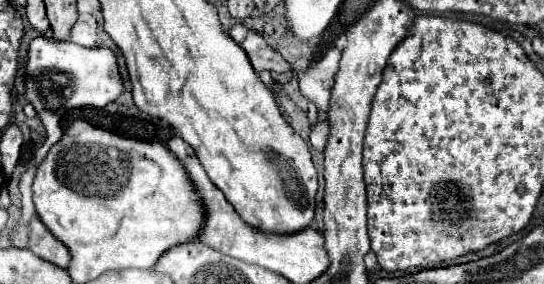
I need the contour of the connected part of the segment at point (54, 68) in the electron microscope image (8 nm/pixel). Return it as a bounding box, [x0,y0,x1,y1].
[25,35,123,167]

